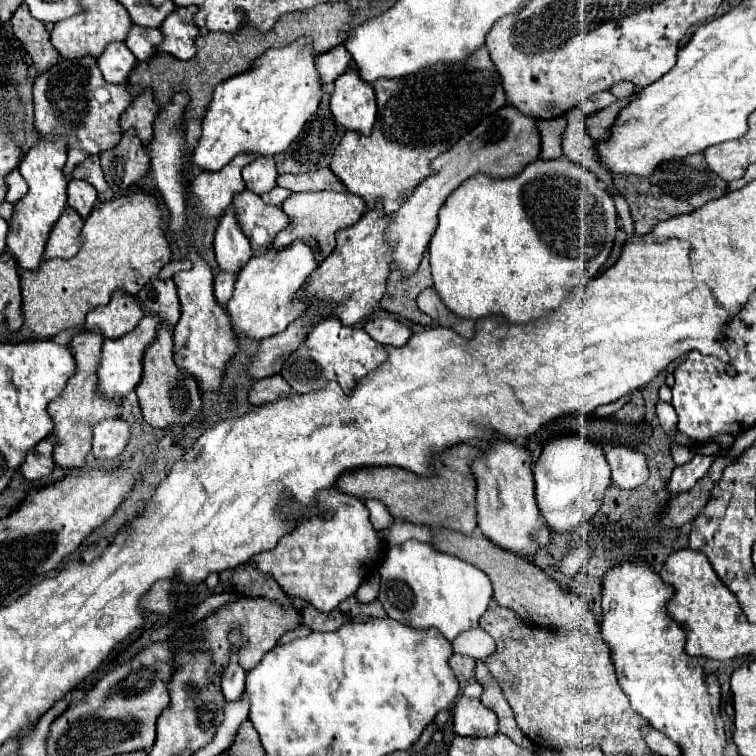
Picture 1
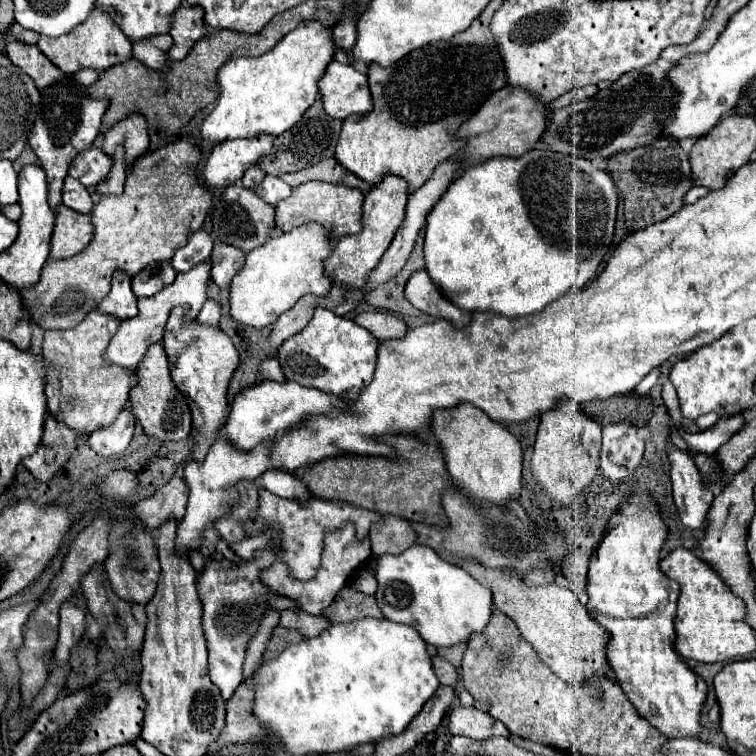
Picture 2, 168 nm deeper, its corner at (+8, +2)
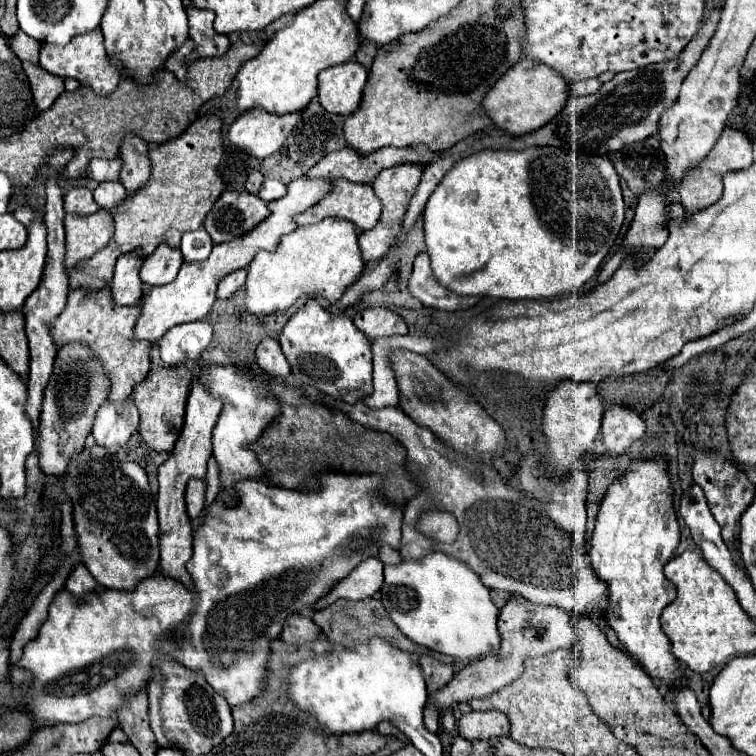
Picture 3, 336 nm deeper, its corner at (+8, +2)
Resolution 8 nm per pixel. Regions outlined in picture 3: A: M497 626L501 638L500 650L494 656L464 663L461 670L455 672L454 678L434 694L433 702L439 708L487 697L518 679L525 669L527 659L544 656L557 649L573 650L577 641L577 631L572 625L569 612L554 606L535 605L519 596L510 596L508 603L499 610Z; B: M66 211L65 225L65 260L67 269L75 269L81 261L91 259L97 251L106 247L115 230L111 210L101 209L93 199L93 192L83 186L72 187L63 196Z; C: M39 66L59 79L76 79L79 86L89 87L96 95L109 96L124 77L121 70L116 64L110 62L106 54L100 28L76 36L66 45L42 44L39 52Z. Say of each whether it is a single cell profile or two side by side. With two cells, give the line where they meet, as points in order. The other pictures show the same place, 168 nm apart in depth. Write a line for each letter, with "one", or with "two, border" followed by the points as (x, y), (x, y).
A: one
B: two, border (100, 209), (87, 215), (70, 212), (67, 214)
C: one

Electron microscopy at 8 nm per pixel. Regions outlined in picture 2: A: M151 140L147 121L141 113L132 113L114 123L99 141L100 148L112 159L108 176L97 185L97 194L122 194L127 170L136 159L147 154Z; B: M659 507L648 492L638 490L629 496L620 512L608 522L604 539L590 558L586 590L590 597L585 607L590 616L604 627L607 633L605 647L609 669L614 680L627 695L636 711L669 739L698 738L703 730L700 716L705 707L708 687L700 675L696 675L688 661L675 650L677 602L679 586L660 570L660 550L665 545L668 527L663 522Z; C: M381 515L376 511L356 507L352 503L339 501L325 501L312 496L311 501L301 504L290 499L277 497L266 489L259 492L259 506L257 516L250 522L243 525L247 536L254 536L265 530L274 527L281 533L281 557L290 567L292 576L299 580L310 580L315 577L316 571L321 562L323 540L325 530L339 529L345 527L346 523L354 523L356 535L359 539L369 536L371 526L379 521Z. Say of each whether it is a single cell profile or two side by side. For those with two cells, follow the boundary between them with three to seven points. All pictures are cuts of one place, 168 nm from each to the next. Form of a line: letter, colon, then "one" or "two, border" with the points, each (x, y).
A: two, border (112, 157), (114, 148), (120, 145), (124, 152), (125, 165), (128, 168)
B: one
C: one

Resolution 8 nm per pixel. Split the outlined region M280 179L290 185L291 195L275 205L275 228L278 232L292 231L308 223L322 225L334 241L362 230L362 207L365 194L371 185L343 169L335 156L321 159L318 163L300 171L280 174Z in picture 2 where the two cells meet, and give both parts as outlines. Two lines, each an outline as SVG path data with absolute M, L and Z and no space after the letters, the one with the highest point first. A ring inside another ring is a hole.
M335 156L321 159L318 163L307 167L307 169L283 173L279 176L280 179L290 185L290 188L296 188L304 183L308 183L308 181L324 181L325 183L360 189L363 194L367 194L371 189L371 185L358 179L353 173L349 173L349 171L343 169L336 162Z
M308 181L292 188L291 195L275 205L275 228L278 232L292 231L308 223L322 225L334 241L362 230L362 207L365 194L360 189L340 186L324 181Z

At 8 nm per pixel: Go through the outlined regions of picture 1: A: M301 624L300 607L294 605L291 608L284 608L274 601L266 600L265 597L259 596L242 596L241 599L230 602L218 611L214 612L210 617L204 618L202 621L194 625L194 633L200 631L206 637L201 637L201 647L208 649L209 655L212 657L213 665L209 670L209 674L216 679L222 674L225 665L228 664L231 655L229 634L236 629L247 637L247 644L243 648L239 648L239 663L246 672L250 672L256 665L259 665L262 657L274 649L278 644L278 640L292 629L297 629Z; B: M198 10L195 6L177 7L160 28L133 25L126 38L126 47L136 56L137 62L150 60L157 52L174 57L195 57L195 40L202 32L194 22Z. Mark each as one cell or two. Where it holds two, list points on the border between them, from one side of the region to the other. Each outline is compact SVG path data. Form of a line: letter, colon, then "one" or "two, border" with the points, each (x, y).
A: one
B: two, border (159, 28), (163, 39), (156, 48), (157, 51)

